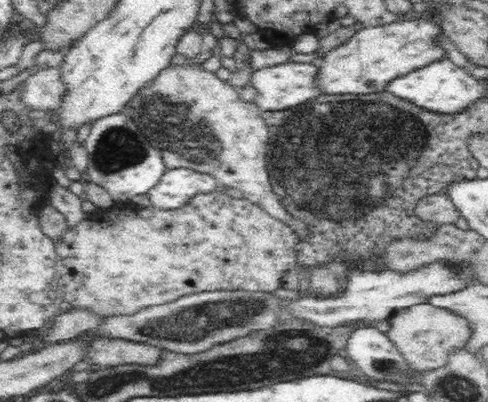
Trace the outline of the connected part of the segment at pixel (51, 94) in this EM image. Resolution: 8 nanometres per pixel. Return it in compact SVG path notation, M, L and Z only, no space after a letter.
M40 68L35 74L31 74L25 81L19 84L18 95L20 103L30 110L57 110L60 103L64 84L60 81L58 68Z

